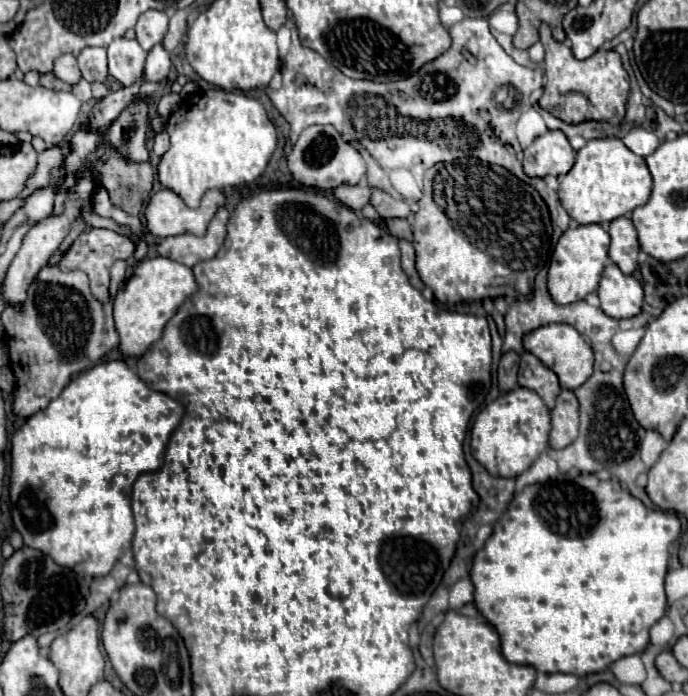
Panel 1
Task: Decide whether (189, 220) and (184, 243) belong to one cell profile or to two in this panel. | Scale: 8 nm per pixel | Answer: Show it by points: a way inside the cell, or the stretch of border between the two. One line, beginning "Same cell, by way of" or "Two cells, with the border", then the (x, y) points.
Two cells, with the border (161, 240), (169, 236), (178, 236), (179, 234), (186, 233), (200, 237), (204, 236), (219, 208), (224, 207)

